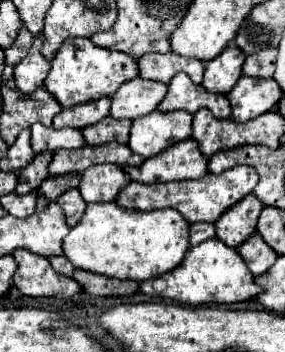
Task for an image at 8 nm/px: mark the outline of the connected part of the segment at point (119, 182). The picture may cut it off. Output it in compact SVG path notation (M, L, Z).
M99 164L83 172L79 192L85 202L115 202L127 182L129 176L115 164Z

